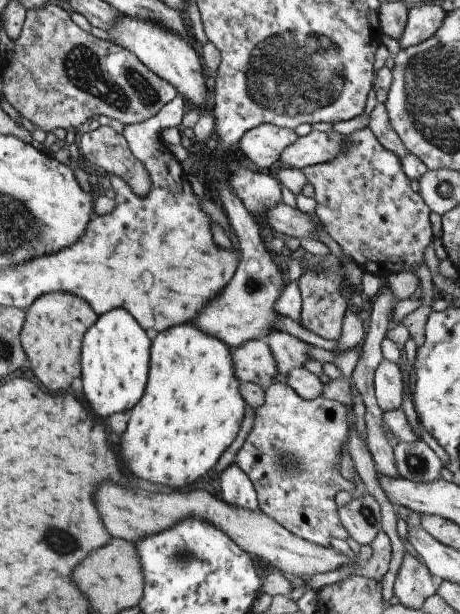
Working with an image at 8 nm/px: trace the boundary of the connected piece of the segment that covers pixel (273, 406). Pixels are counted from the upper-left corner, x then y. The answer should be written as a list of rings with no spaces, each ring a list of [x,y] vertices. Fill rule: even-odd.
[[[276,382],[265,389],[263,406],[254,410],[253,428],[235,456],[234,464],[237,464],[253,482],[259,508],[295,536],[317,546],[329,548],[332,538],[347,540],[349,532],[341,524],[339,508],[335,503],[337,492],[349,487],[339,472],[343,445],[349,442],[351,428],[346,406],[325,397],[315,400],[301,398],[287,383]]]

